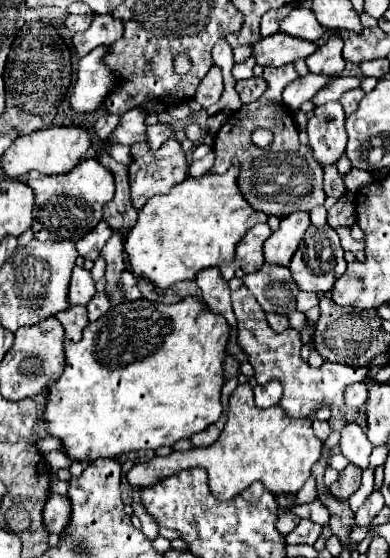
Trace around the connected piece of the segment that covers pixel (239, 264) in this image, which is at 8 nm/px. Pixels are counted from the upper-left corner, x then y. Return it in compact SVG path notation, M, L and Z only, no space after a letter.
M258 224L254 226L238 244L236 252L234 252L234 260L230 260L230 264L222 264L220 272L224 276L224 280L230 280L234 276L242 278L244 274L256 272L258 268L262 268L264 264L264 256L262 256L262 244L264 240L272 234L268 224Z

